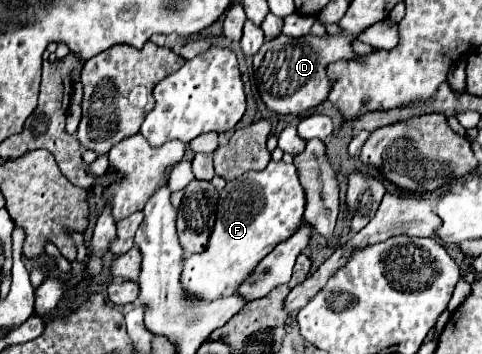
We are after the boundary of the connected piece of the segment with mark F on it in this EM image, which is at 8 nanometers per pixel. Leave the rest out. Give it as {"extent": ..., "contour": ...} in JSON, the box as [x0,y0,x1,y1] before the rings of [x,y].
{"extent":[182,161,304,299],"contour":[[[270,161],[264,171],[248,171],[226,183],[220,191],[218,217],[210,241],[202,253],[182,259],[182,287],[190,299],[222,299],[238,291],[238,285],[254,273],[256,265],[280,241],[288,239],[304,213],[304,189],[294,165]]]}

